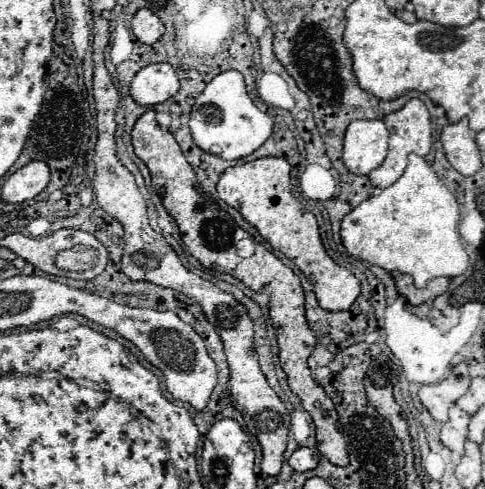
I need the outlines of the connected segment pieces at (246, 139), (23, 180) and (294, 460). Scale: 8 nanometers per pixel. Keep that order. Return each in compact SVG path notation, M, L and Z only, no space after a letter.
M225 70L217 74L197 96L191 110L189 128L201 150L225 160L237 160L253 154L271 136L273 120L251 102L245 90L243 74L237 70Z
M35 160L19 168L5 180L1 188L1 198L9 204L19 204L35 198L39 192L47 188L47 184L49 184L49 166L41 160Z
M297 448L291 458L289 458L289 466L295 472L305 472L305 470L313 470L319 462L319 454L311 448Z

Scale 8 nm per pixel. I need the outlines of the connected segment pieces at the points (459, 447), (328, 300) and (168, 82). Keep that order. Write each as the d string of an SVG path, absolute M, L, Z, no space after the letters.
M453 406L449 412L449 422L445 422L441 428L441 442L449 450L463 454L463 444L467 440L467 428L469 428L469 416L457 406Z
M259 158L241 166L227 168L217 182L219 198L241 212L241 216L253 224L259 234L275 248L281 250L295 266L311 278L317 302L327 312L347 310L359 296L359 280L347 270L337 266L325 252L317 218L305 210L289 188L289 162L285 158Z
M155 62L141 68L131 82L131 96L141 106L155 106L165 102L179 90L179 78L171 64Z

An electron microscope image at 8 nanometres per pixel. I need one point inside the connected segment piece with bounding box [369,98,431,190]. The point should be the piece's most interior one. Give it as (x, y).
(410, 128)

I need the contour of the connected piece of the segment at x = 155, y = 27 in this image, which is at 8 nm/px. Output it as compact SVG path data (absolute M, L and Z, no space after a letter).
M149 8L137 10L137 14L131 20L131 28L133 28L133 34L145 44L155 44L165 32L161 18L153 14Z

